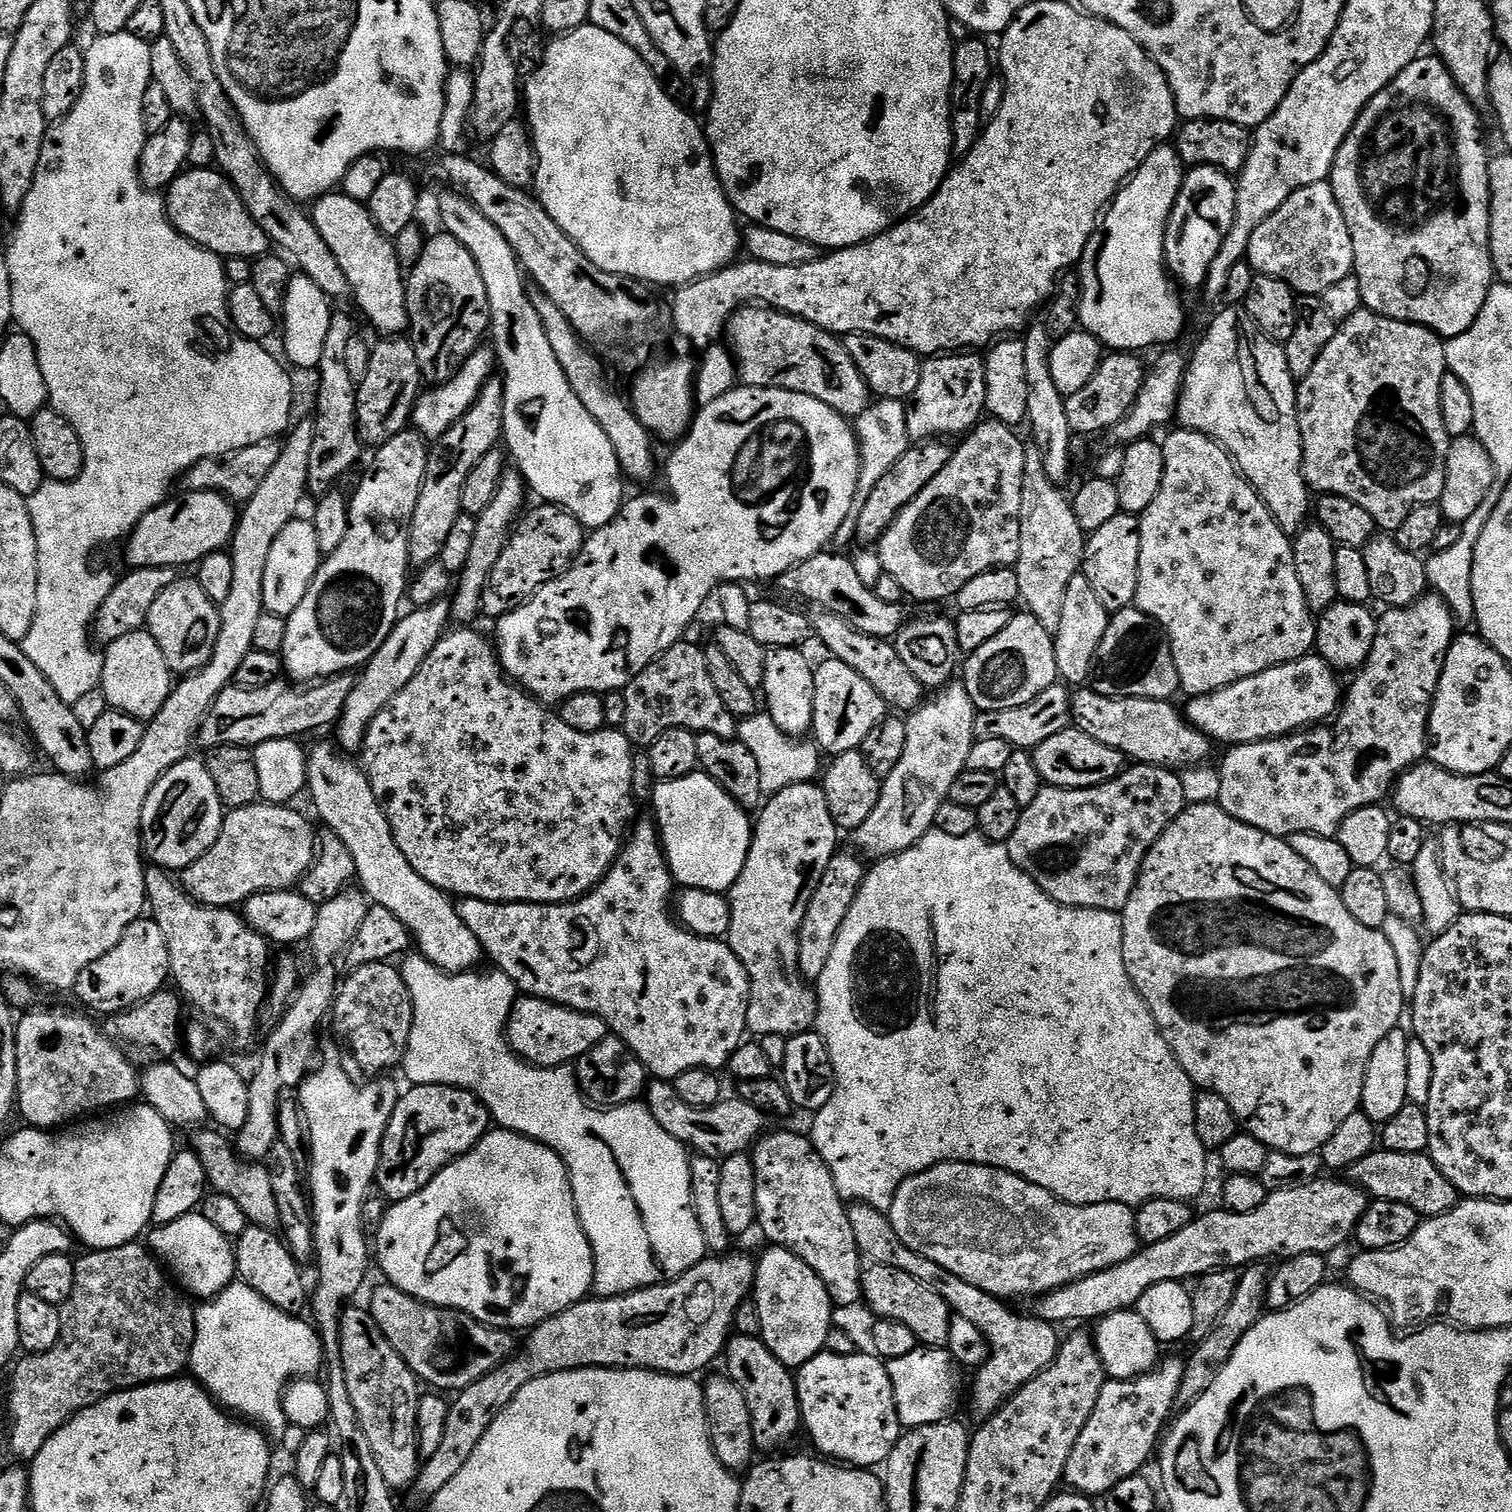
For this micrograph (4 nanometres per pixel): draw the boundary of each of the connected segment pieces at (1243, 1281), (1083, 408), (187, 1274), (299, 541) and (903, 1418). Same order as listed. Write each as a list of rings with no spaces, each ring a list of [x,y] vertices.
[[[1257,1262],[1247,1265],[1239,1273],[1238,1290],[1234,1290],[1234,1298],[1230,1298],[1230,1306],[1226,1306],[1226,1310],[1220,1316],[1220,1321],[1213,1326],[1210,1334],[1197,1343],[1200,1345],[1193,1350],[1192,1357],[1187,1357],[1182,1386],[1179,1394],[1176,1395],[1177,1409],[1183,1410],[1190,1407],[1198,1397],[1206,1394],[1206,1390],[1210,1390],[1210,1386],[1214,1382],[1214,1378],[1218,1378],[1222,1366],[1226,1366],[1226,1362],[1230,1362],[1238,1342],[1242,1342],[1245,1334],[1259,1322],[1261,1316],[1265,1315],[1270,1272],[1269,1269],[1264,1268],[1267,1267],[1263,1263]]]
[[[1113,351],[1100,361],[1098,370],[1078,394],[1067,397],[1066,418],[1070,420],[1070,430],[1077,437],[1092,436],[1095,432],[1107,433],[1132,408],[1138,398],[1140,387],[1144,385],[1145,365],[1140,365],[1139,355],[1130,352]]]
[[[199,1211],[178,1218],[178,1222],[153,1227],[147,1233],[146,1244],[163,1267],[175,1277],[179,1287],[193,1297],[201,1296],[201,1301],[211,1301],[237,1279],[233,1241]]]
[[[297,518],[290,521],[274,538],[274,546],[270,546],[270,558],[266,558],[266,578],[262,578],[262,598],[265,612],[273,612],[288,617],[306,598],[306,590],[310,590],[310,582],[322,563],[322,555],[318,546],[318,537],[311,519]]]
[[[918,1346],[903,1358],[887,1361],[901,1427],[911,1430],[945,1421],[958,1394],[955,1363],[947,1349]]]

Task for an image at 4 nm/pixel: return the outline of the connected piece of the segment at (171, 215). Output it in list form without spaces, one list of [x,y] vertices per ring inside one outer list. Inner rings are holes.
[[[189,167],[181,172],[166,189],[166,211],[168,220],[176,231],[199,248],[213,252],[215,256],[233,256],[255,261],[269,255],[270,241],[262,226],[258,226],[258,222],[250,218],[242,198],[234,190],[228,177],[215,167]]]

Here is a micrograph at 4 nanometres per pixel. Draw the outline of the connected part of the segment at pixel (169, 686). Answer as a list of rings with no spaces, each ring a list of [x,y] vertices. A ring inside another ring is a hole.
[[[147,630],[131,632],[126,634],[126,638],[118,638],[113,644],[107,645],[103,649],[102,659],[104,669],[100,675],[100,688],[108,703],[105,705],[141,722],[153,720],[174,687],[174,673],[168,669],[158,642],[154,642]]]

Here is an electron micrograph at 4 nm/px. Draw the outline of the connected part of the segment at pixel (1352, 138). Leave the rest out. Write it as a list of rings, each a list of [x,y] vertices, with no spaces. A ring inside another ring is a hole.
[[[1421,54],[1416,57],[1414,62],[1410,62],[1410,66],[1406,66],[1406,70],[1402,70],[1402,74],[1398,74],[1398,78],[1394,78],[1394,82],[1390,82],[1390,86],[1378,90],[1378,94],[1374,94],[1374,98],[1370,98],[1370,102],[1362,110],[1362,114],[1358,114],[1358,118],[1346,138],[1346,142],[1342,142],[1342,146],[1334,158],[1334,166],[1330,177],[1334,198],[1342,210],[1342,218],[1346,218],[1346,226],[1350,226],[1350,238],[1354,242],[1354,262],[1356,263],[1354,275],[1358,278],[1360,289],[1362,290],[1363,307],[1367,311],[1377,312],[1391,320],[1401,320],[1402,322],[1410,322],[1411,324],[1428,328],[1441,338],[1451,338],[1458,334],[1466,334],[1466,330],[1470,330],[1470,326],[1474,326],[1478,314],[1482,314],[1482,306],[1486,302],[1488,292],[1492,289],[1494,283],[1492,255],[1488,245],[1490,198],[1492,197],[1490,194],[1490,182],[1488,181],[1490,152],[1484,149],[1484,136],[1480,133],[1480,120],[1476,116],[1479,116],[1477,108],[1466,98],[1466,94],[1462,94],[1462,90],[1454,82],[1450,70],[1446,70],[1446,66],[1442,63],[1440,57],[1435,54]],[[1400,103],[1434,103],[1436,108],[1444,108],[1444,112],[1448,112],[1448,116],[1452,116],[1452,124],[1456,124],[1456,144],[1460,144],[1460,180],[1456,180],[1450,174],[1438,174],[1438,170],[1434,172],[1434,166],[1438,168],[1440,164],[1438,162],[1434,164],[1432,160],[1430,160],[1430,170],[1428,170],[1428,166],[1424,162],[1420,162],[1420,154],[1416,154],[1410,148],[1406,150],[1398,142],[1394,144],[1394,128],[1398,130],[1398,126],[1394,126],[1396,118],[1392,114],[1396,114],[1396,116],[1400,114],[1400,120],[1402,120],[1402,118],[1406,118],[1406,112],[1398,112],[1398,110],[1396,112],[1388,112],[1388,108],[1392,108],[1392,104]]]

